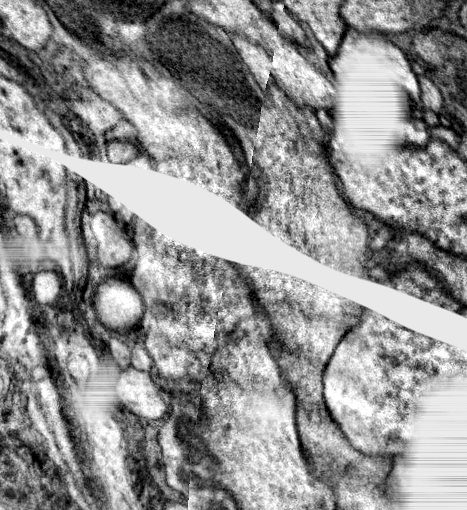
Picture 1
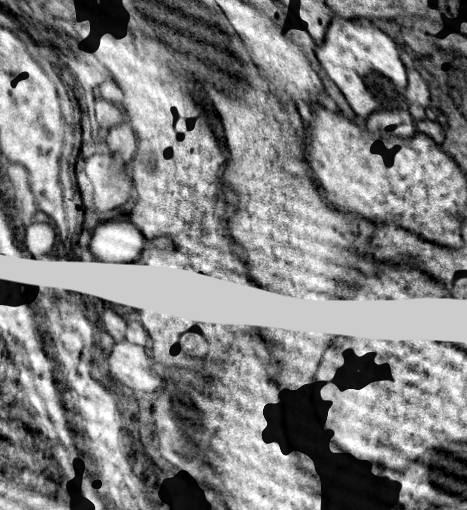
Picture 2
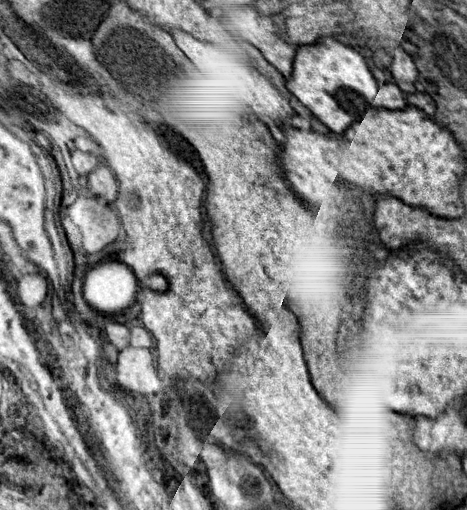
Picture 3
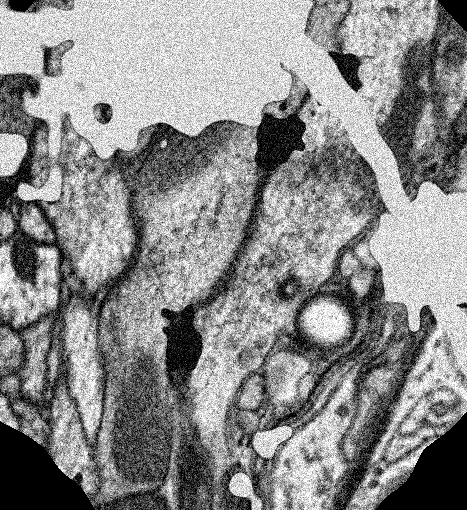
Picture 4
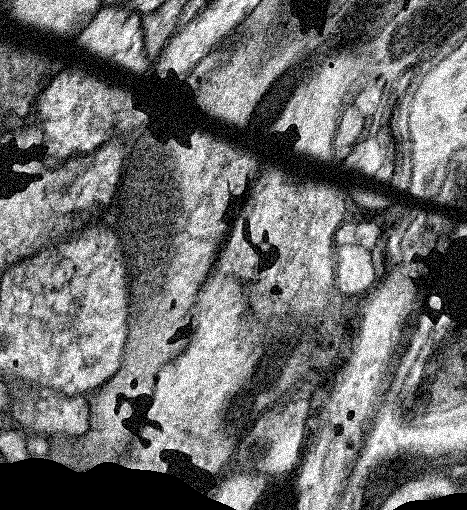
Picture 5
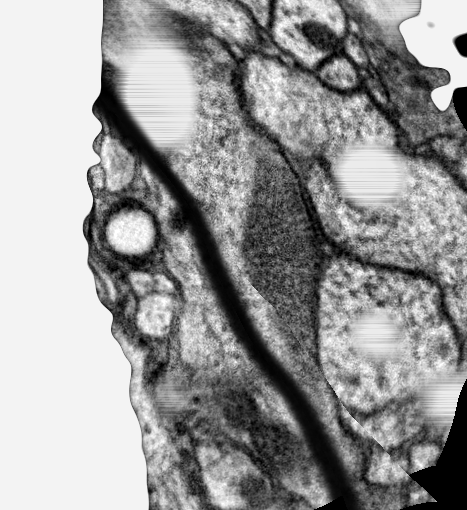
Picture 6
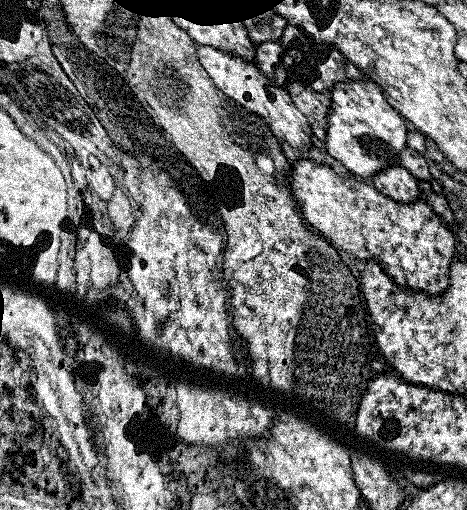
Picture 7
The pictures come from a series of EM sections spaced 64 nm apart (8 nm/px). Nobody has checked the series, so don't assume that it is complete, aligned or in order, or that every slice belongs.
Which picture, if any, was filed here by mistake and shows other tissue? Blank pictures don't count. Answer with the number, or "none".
none

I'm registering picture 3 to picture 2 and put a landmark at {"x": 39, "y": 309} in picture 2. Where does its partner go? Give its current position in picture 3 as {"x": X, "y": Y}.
{"x": 40, "y": 335}

